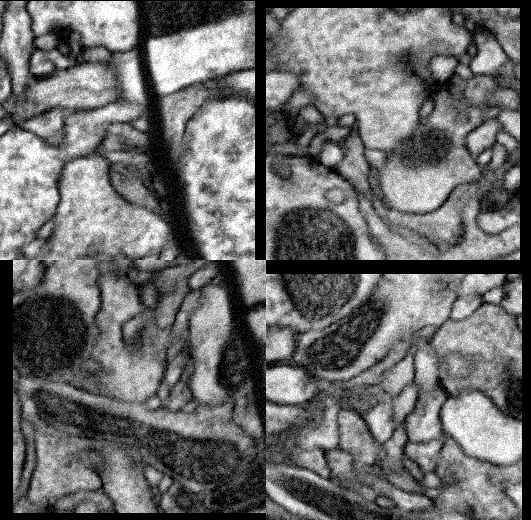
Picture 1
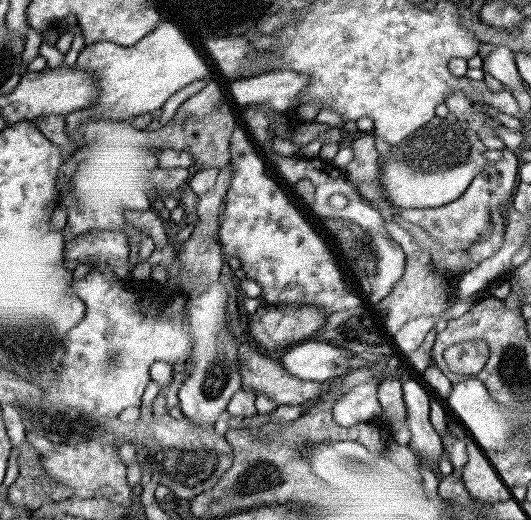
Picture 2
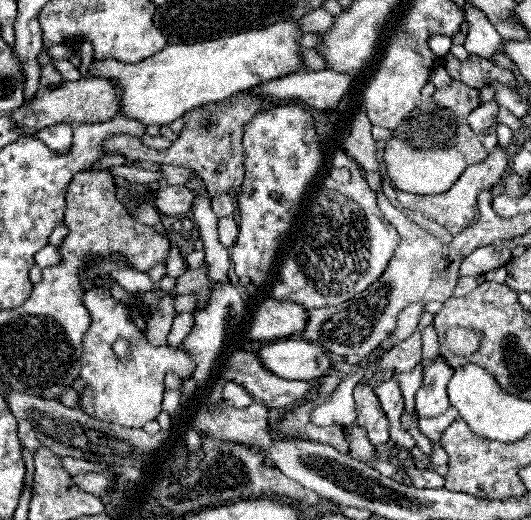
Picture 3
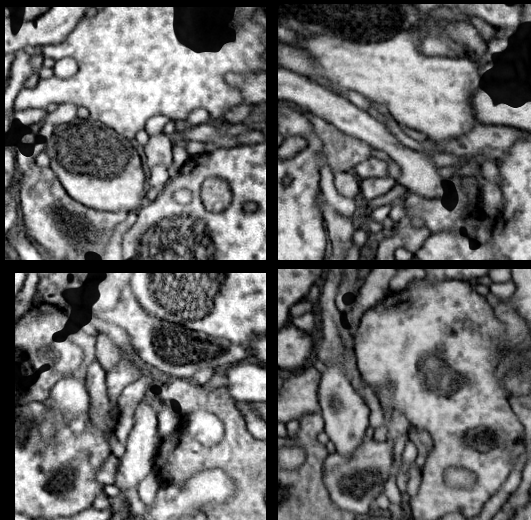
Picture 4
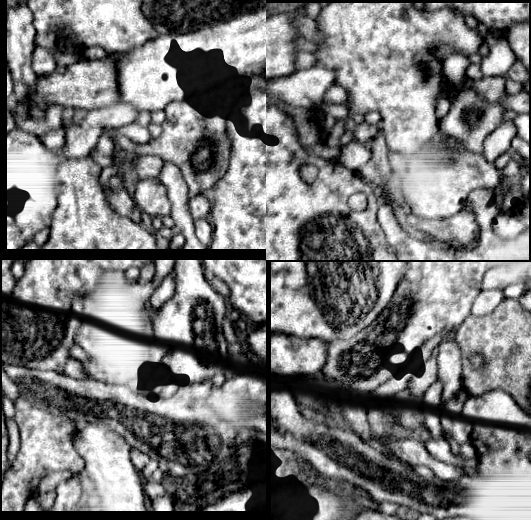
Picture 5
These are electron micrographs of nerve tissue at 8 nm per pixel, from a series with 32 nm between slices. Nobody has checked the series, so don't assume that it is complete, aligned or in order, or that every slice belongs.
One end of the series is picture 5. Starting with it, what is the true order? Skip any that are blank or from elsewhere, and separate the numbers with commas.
5, 1, 3, 2, 4

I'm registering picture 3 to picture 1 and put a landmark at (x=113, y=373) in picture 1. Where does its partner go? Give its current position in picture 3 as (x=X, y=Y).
(x=108, y=393)

